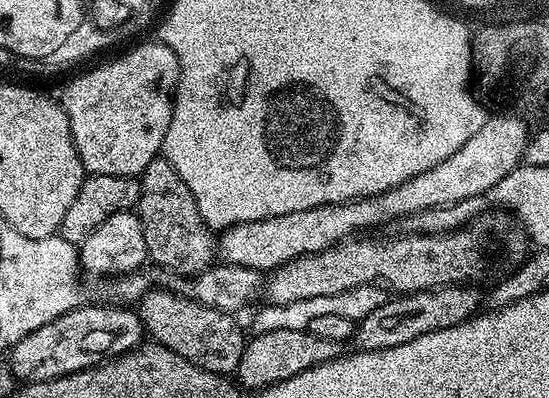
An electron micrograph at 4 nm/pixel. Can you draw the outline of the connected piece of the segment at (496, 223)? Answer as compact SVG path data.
M500 209L487 210L466 227L460 227L458 231L446 235L398 234L393 237L397 239L389 239L386 243L363 238L354 237L344 243L336 243L335 246L323 249L319 253L295 257L295 261L276 267L264 284L264 298L269 298L266 300L274 307L282 307L291 305L295 301L307 301L311 297L331 297L360 287L374 286L389 293L410 295L416 291L436 291L438 287L482 285L481 283L488 284L490 281L497 281L509 275L531 254L529 236L509 212Z

